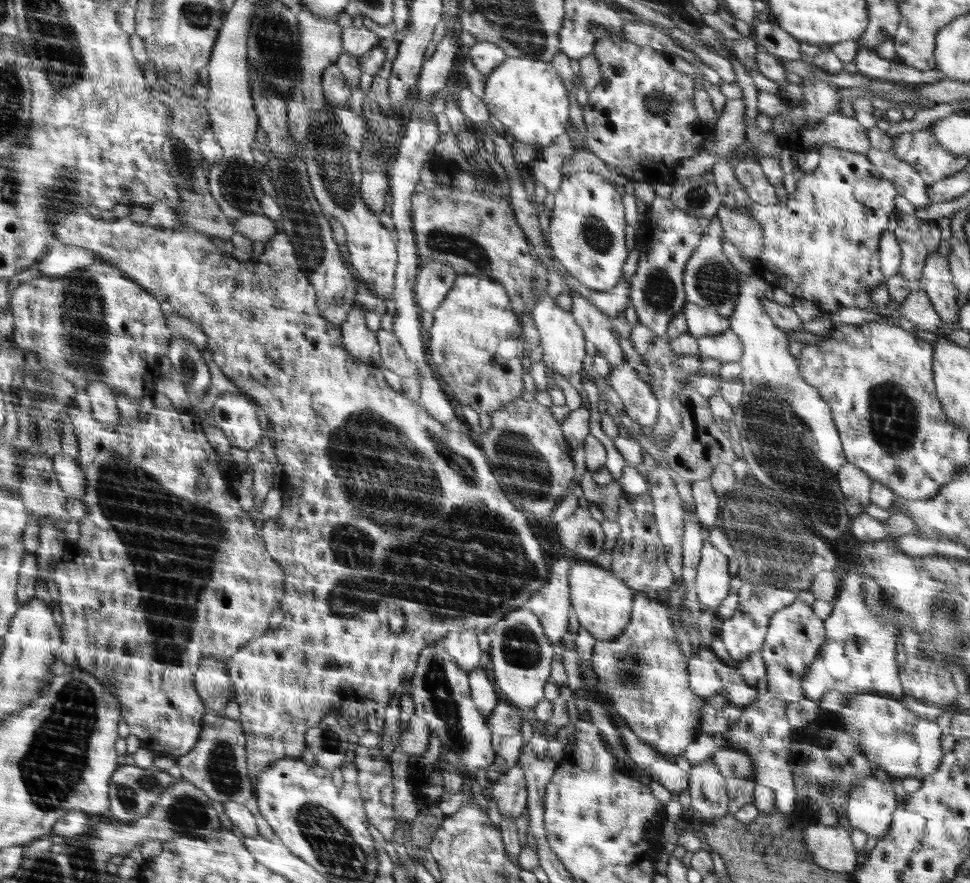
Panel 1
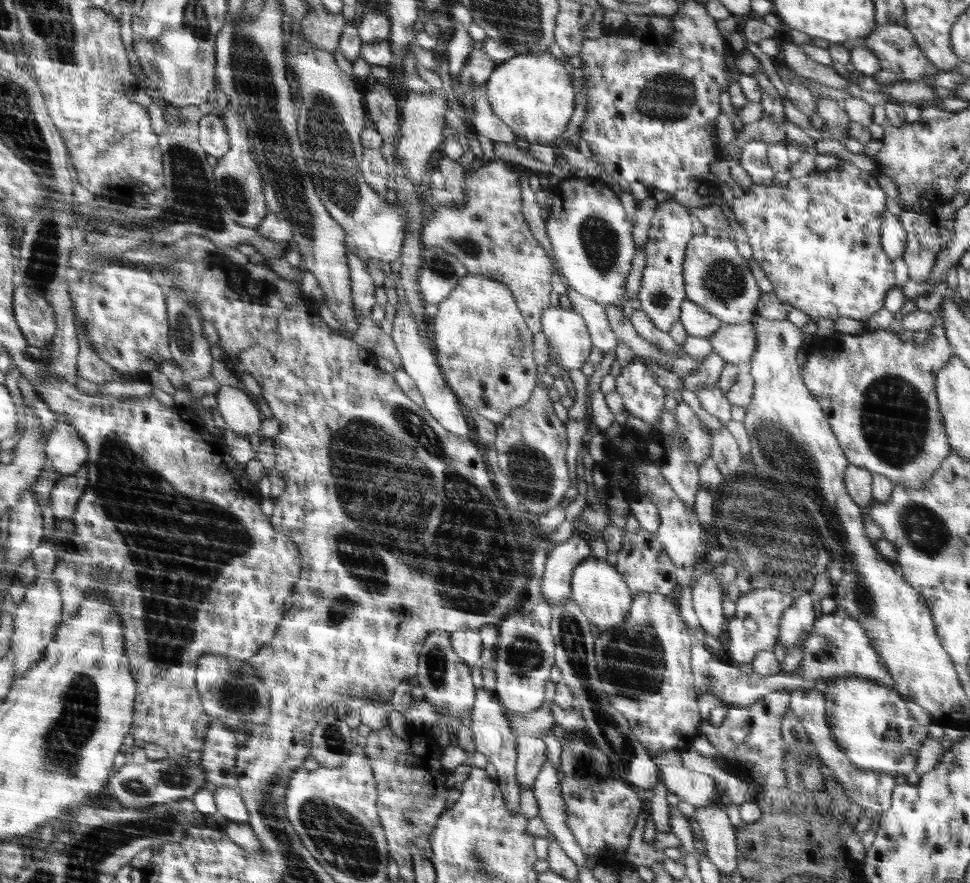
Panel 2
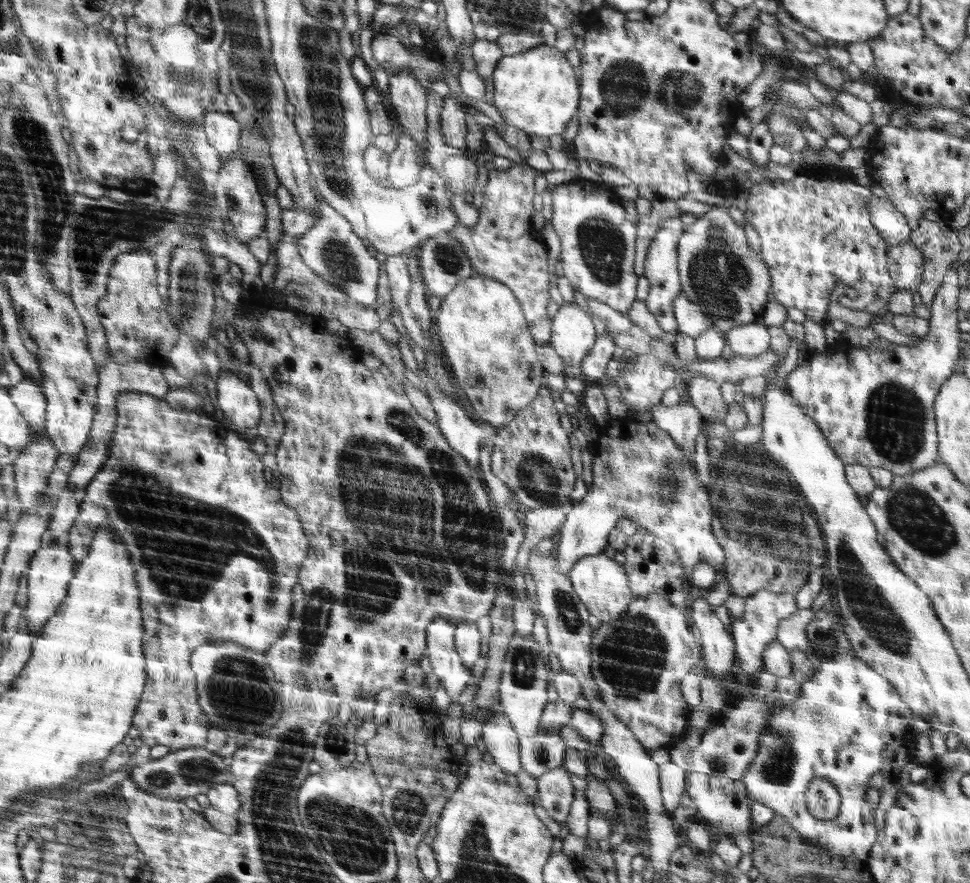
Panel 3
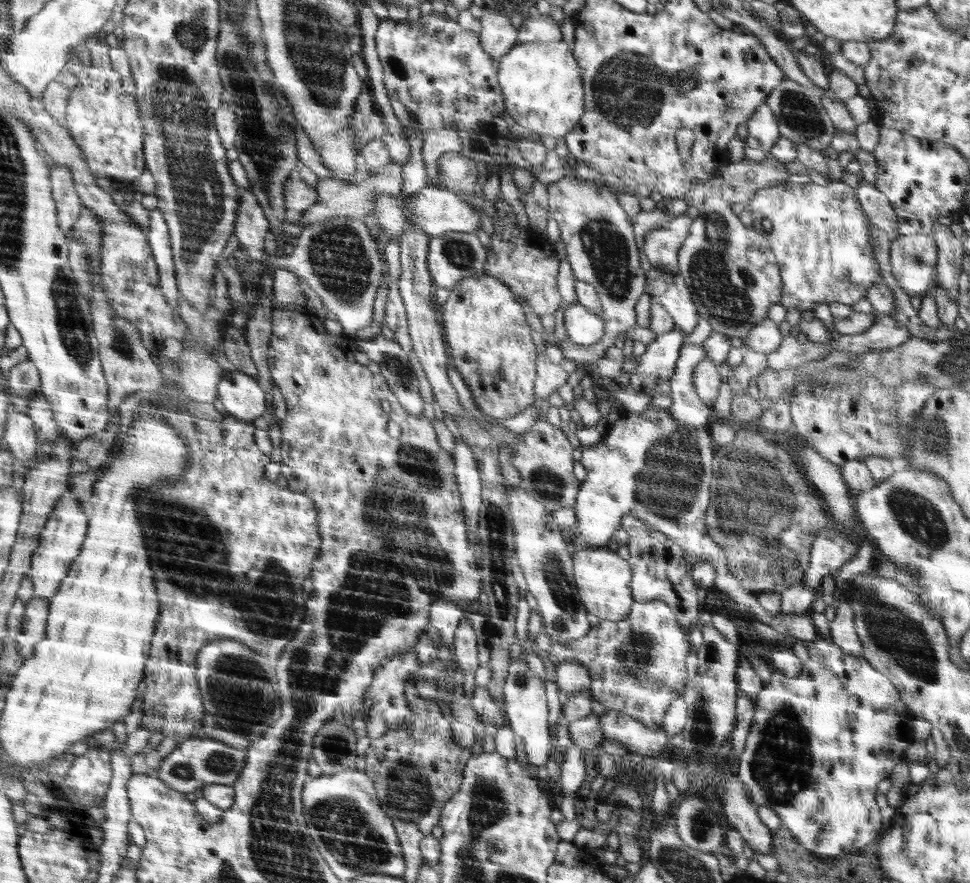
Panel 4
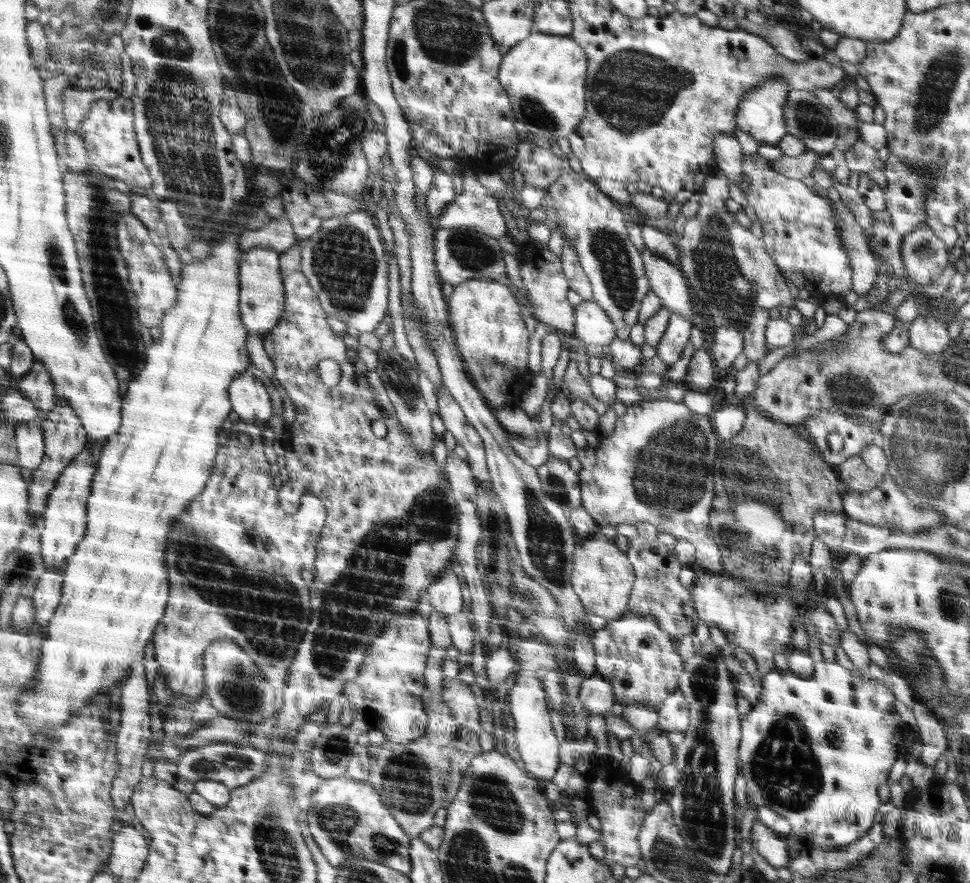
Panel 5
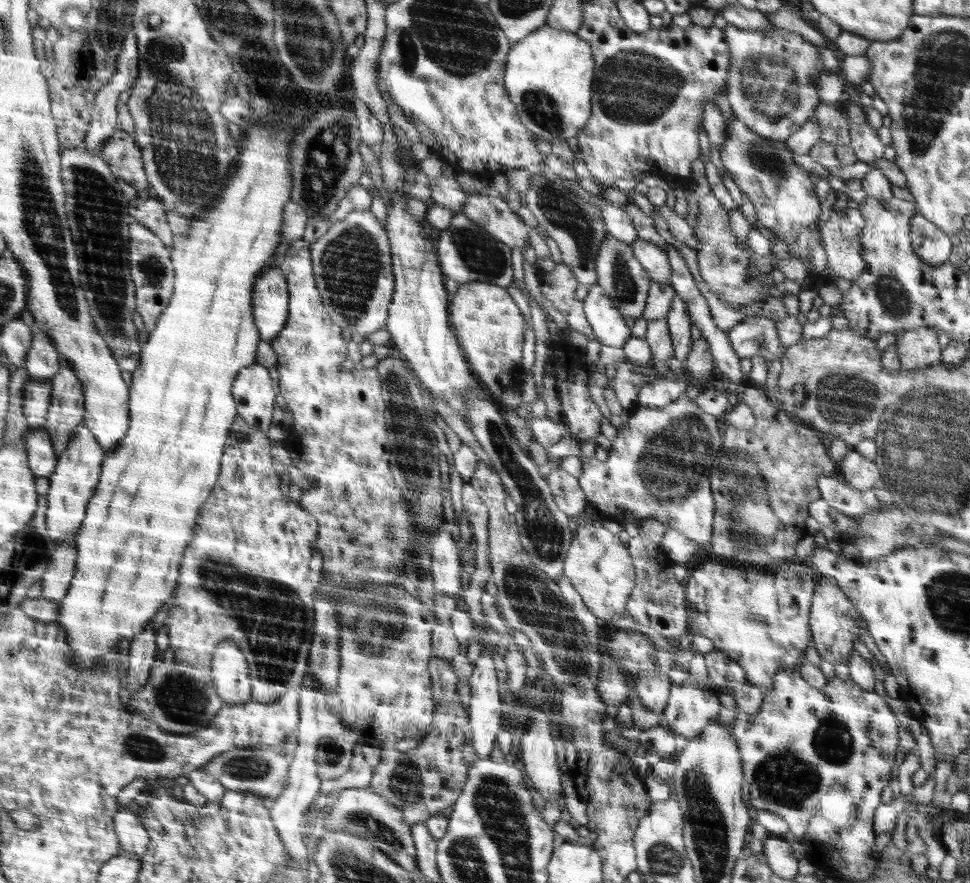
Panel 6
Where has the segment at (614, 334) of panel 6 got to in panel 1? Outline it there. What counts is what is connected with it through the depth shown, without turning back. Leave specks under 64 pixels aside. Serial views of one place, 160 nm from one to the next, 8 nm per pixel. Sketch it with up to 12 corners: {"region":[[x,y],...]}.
{"region":[[549,296],[533,310],[542,362],[580,390],[584,335]]}

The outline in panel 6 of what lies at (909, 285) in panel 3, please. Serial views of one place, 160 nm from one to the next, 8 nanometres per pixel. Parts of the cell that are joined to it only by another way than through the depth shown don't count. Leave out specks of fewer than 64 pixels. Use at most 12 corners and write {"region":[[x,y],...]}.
{"region":[[918,213],[911,244],[928,265],[940,266],[952,252],[950,237]]}

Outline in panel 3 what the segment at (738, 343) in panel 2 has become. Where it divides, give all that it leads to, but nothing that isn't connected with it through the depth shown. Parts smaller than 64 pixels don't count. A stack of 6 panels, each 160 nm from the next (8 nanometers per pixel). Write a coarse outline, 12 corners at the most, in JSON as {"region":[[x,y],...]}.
{"region":[[762,320],[731,328],[725,344],[736,356],[770,348]]}

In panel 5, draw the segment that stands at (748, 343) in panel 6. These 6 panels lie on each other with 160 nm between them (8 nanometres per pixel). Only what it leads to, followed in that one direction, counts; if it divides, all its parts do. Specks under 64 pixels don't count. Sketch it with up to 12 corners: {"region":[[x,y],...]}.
{"region":[[718,327],[709,353],[718,368],[732,370],[743,352],[734,327]]}

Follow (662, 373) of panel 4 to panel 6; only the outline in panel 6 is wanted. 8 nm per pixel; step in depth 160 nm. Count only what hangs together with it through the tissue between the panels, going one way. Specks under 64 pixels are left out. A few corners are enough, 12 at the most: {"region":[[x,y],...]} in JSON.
{"region":[[676,297],[666,322],[675,348],[685,362],[694,346],[688,304]]}

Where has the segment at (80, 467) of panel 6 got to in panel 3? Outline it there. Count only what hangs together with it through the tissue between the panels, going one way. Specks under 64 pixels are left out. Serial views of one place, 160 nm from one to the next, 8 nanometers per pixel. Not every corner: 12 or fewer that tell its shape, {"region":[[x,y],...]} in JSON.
{"region":[[43,539],[26,572],[25,621],[40,634],[67,598],[68,540]]}

